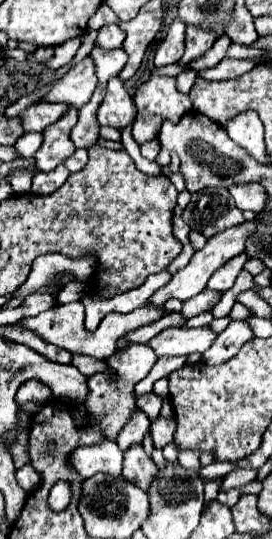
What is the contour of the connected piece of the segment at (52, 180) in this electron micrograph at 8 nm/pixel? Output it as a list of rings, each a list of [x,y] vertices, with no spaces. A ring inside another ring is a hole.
[[[61,164],[53,172],[37,172],[33,176],[33,192],[35,194],[51,194],[53,190],[61,188],[67,182],[69,170]]]

